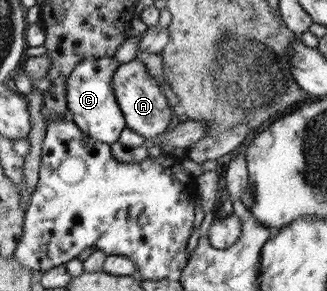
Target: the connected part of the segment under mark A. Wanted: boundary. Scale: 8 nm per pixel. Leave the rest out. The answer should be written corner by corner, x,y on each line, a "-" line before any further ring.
135,58
127,63
118,64
118,68
112,74
110,85
112,85
116,104
122,111
126,128
149,142
152,142
154,137
158,137
165,130
172,112
166,104
166,98
162,94
160,85
146,71
140,60

